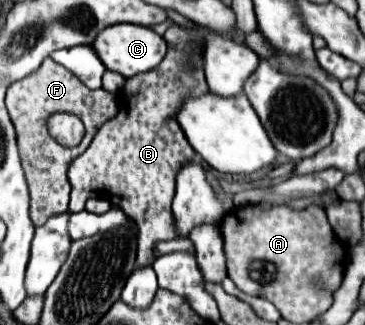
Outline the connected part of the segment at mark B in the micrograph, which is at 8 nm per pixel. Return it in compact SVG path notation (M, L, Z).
M169 26L163 34L169 50L161 64L161 68L155 68L153 72L137 74L129 78L123 86L121 94L121 108L115 118L107 120L93 136L91 146L73 160L69 166L69 182L71 182L71 202L69 210L79 212L85 210L85 202L89 198L101 198L111 202L113 206L121 208L129 218L135 220L139 228L139 250L137 250L137 266L145 268L155 262L155 244L163 240L175 240L179 238L179 232L175 228L175 216L171 210L171 200L175 196L175 176L181 164L195 158L195 150L187 142L179 122L177 112L185 104L187 98L199 98L209 92L207 80L205 80L205 68L203 68L203 54L205 54L205 38L211 30L195 26L191 30L185 30L183 26Z

